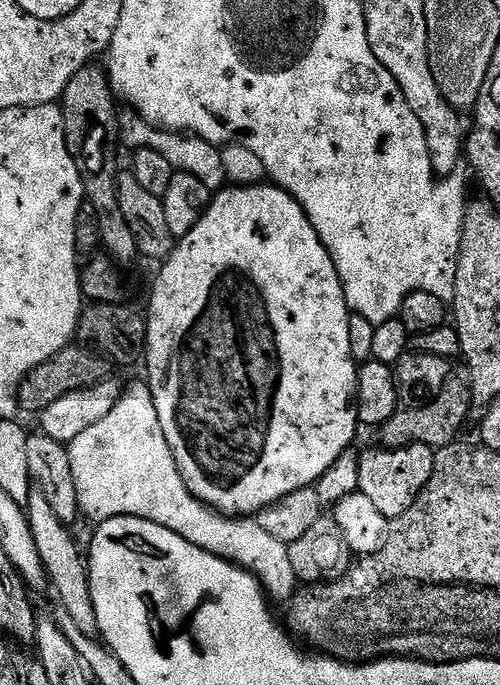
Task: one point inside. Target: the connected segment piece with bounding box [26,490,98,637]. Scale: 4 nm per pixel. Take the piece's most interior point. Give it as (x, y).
(67, 569)

